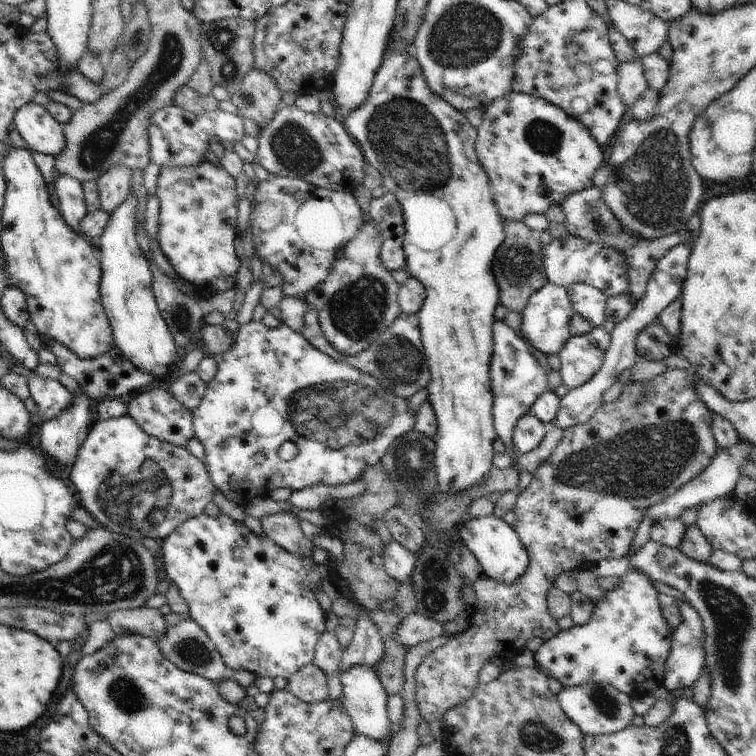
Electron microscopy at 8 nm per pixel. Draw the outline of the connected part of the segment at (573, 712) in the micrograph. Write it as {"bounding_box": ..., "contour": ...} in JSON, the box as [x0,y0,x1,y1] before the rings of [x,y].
{"bounding_box":[557,683,635,735],"contour":[[[587,683],[578,687],[564,687],[557,700],[566,717],[586,735],[610,735],[624,730],[632,724],[635,717],[631,704],[632,696],[615,690],[609,685]]]}

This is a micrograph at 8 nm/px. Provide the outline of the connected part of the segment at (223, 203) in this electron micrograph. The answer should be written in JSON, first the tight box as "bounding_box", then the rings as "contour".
{"bounding_box":[157,161,241,296],"contour":[[[209,161],[197,166],[165,167],[158,178],[157,197],[161,201],[158,219],[160,230],[157,241],[176,273],[204,296],[222,293],[237,287],[238,270],[241,267],[234,241],[237,236],[237,217],[240,197],[236,193],[236,180],[222,167]]]}

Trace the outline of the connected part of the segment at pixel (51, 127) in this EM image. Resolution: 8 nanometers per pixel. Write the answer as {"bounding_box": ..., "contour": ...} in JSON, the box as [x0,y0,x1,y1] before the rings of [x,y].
{"bounding_box":[14,101,66,158],"contour":[[[33,101],[22,106],[14,118],[14,128],[26,141],[29,150],[52,155],[54,158],[66,147],[63,126],[44,106]]]}

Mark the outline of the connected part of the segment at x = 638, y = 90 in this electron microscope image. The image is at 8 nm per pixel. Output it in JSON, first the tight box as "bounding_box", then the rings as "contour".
{"bounding_box":[617,58,648,107],"contour":[[[641,58],[619,64],[617,92],[625,106],[632,107],[648,88]]]}

